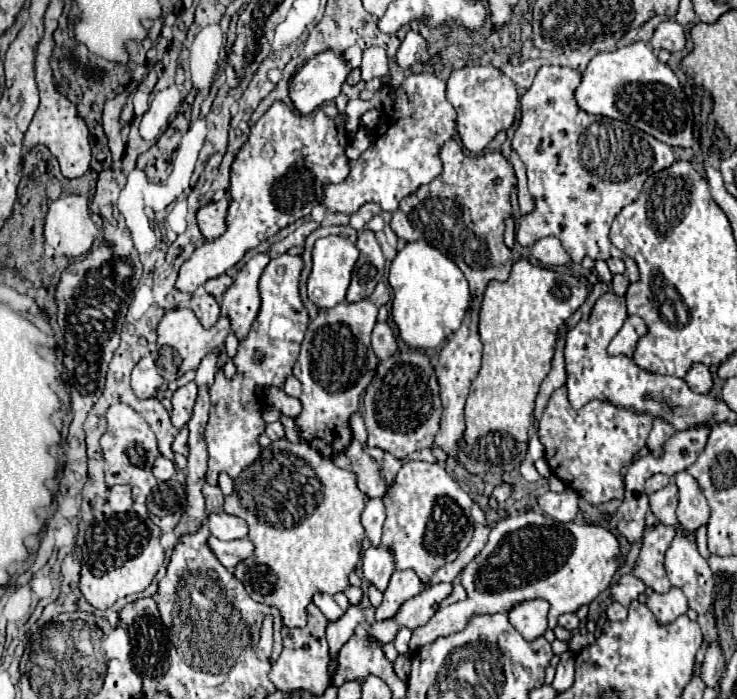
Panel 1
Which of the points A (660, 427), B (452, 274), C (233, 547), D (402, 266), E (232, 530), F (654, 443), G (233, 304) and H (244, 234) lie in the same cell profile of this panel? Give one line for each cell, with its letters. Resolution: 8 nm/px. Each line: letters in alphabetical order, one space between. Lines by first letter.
A F
B D
C
E
G
H

